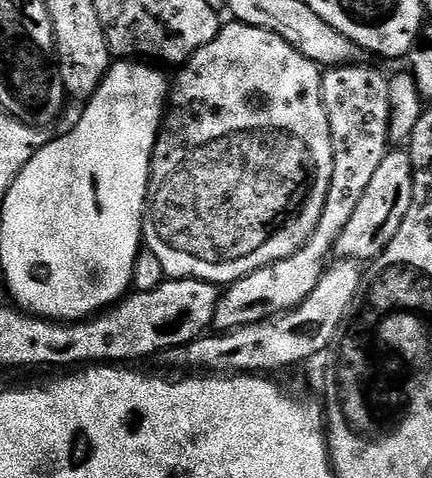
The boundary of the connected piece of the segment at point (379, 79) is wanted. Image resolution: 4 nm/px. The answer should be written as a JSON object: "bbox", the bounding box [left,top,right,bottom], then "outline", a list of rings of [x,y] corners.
{"bbox":[213,66,391,333],"outline":[[[361,66],[331,67],[321,77],[321,96],[327,109],[327,121],[331,125],[333,172],[331,189],[327,189],[327,205],[323,217],[319,217],[315,233],[311,233],[307,242],[298,251],[291,253],[291,257],[283,257],[283,261],[263,265],[224,288],[213,318],[213,327],[218,332],[228,333],[236,328],[270,319],[273,315],[293,311],[303,301],[307,301],[307,297],[325,274],[339,237],[343,229],[347,229],[347,221],[351,221],[375,169],[379,169],[383,157],[391,149],[389,79],[373,67]]]}

